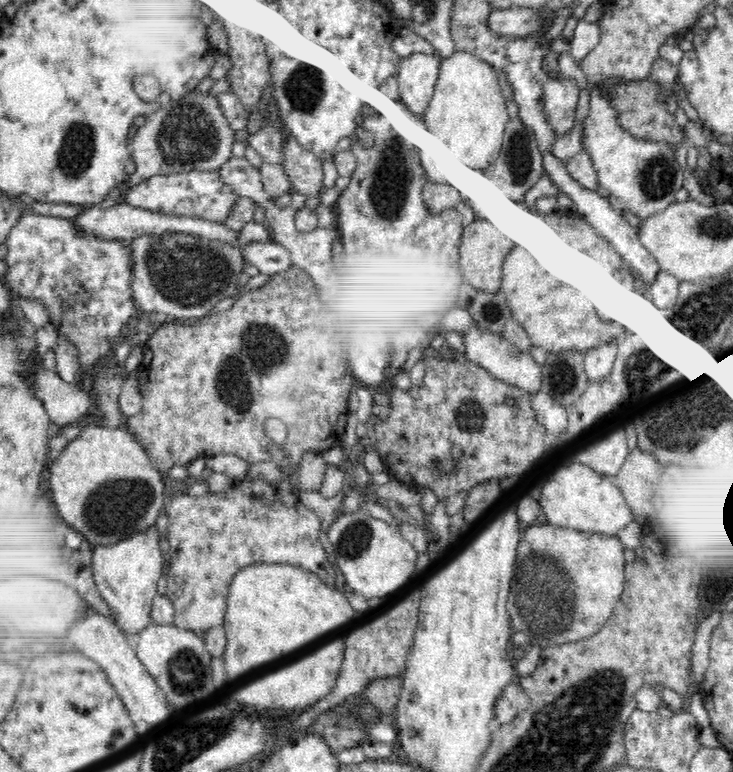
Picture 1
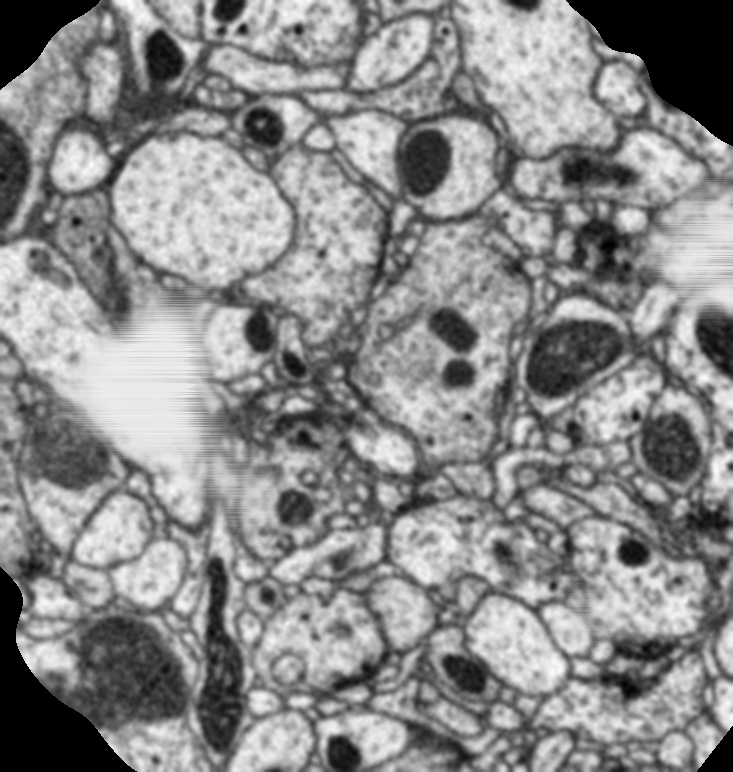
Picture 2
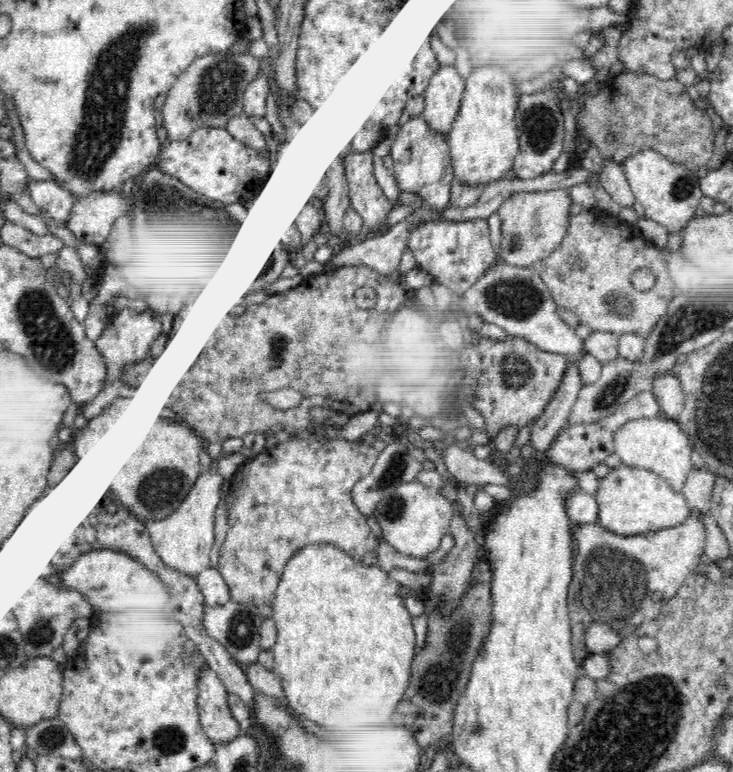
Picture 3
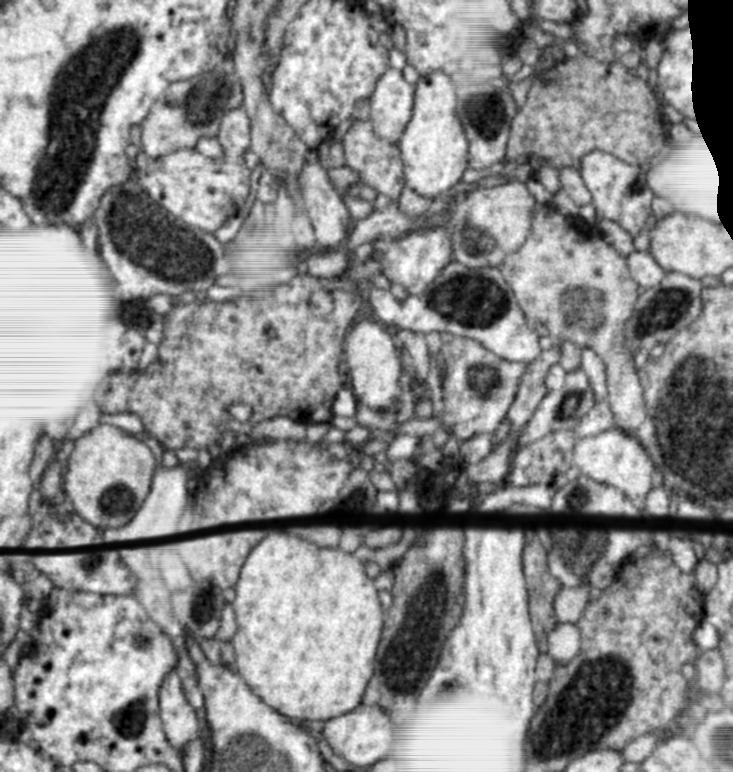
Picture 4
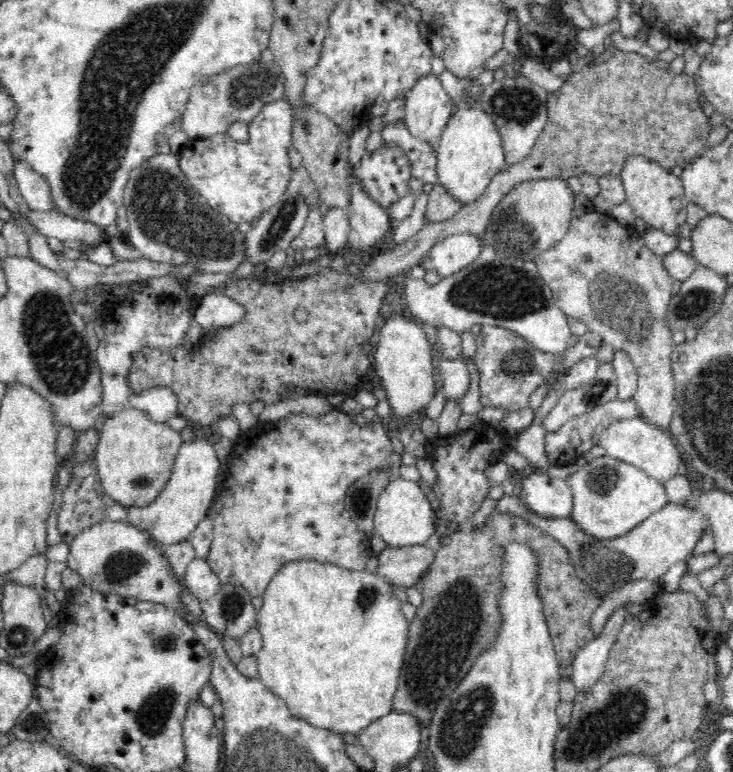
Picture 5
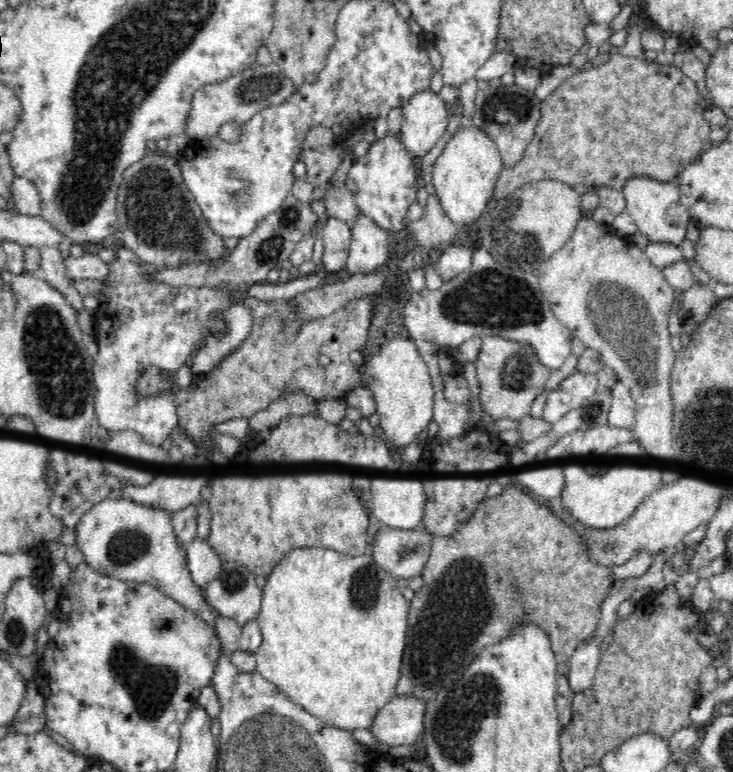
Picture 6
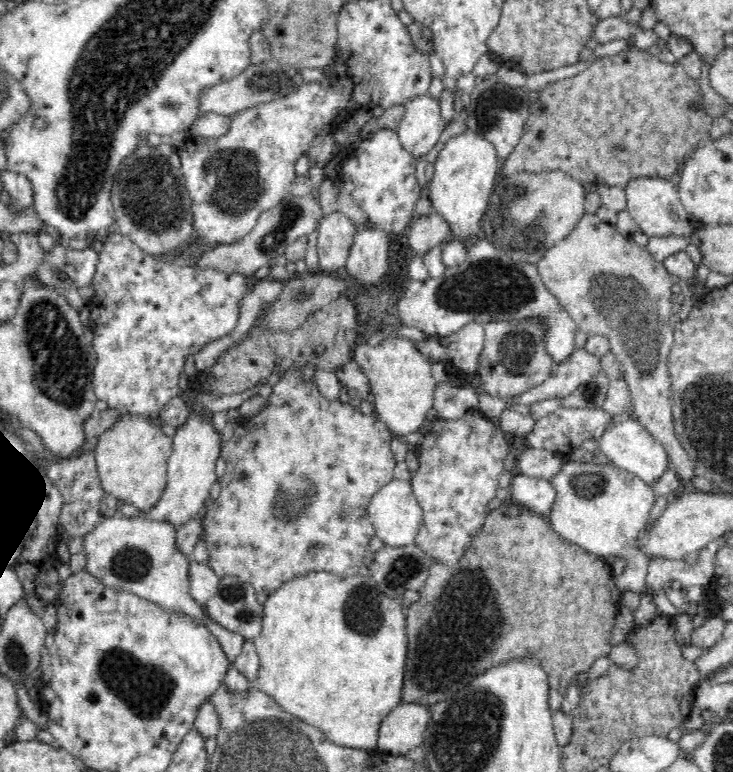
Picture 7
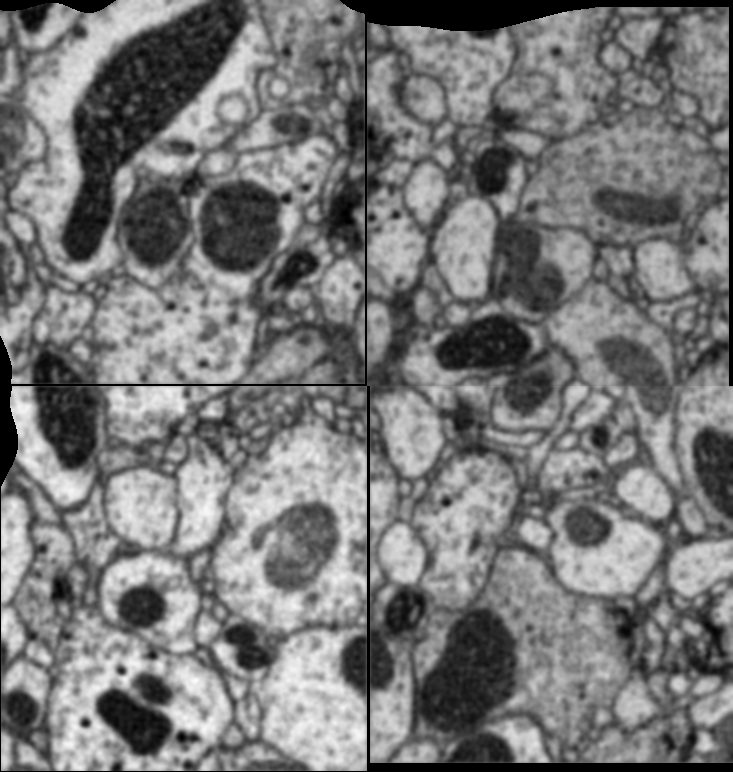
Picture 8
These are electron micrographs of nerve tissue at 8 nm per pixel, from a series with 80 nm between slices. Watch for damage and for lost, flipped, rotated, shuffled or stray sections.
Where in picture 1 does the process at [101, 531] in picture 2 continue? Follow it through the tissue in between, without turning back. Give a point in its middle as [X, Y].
[578, 498]

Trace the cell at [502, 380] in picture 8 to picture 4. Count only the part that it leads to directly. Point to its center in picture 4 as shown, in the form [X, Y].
[478, 389]

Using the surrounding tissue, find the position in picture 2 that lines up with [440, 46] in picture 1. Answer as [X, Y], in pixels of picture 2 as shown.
[586, 677]

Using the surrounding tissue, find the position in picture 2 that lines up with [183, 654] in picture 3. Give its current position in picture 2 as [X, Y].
[288, 71]

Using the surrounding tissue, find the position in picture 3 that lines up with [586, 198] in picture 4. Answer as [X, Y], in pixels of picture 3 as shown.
[631, 202]

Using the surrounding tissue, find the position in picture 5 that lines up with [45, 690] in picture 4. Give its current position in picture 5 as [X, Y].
[69, 689]

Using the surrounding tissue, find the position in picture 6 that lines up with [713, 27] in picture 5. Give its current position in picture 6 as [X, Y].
[713, 29]

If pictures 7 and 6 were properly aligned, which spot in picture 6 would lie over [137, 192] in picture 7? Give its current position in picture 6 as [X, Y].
[137, 199]

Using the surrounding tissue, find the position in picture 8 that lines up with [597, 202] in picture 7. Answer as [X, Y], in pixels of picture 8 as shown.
[604, 261]

